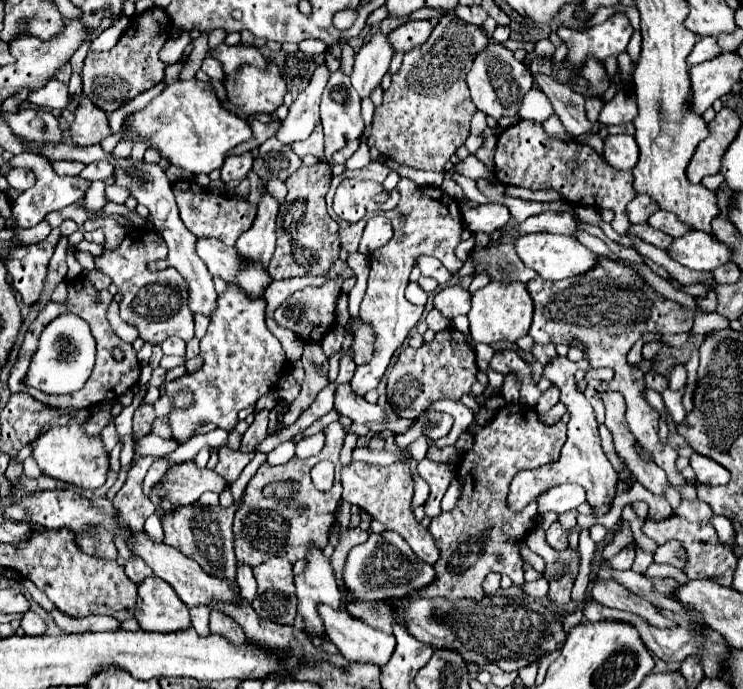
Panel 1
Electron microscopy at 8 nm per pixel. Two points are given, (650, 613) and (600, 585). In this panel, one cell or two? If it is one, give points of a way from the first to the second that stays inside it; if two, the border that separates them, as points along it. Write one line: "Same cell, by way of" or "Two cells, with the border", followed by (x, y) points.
Same cell, by way of (623, 600)

